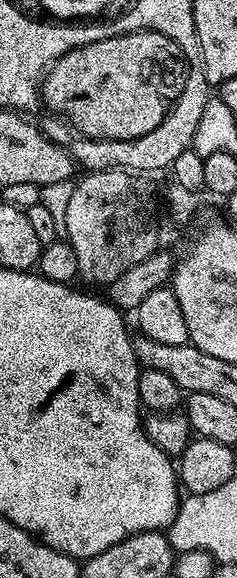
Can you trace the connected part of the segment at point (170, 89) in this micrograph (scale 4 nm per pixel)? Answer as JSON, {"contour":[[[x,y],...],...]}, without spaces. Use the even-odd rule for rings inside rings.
{"contour":[[[131,30],[112,38],[96,37],[93,44],[73,48],[57,59],[41,83],[41,102],[76,135],[105,140],[133,140],[153,132],[183,95],[187,83],[187,58],[169,36],[156,30]]]}

